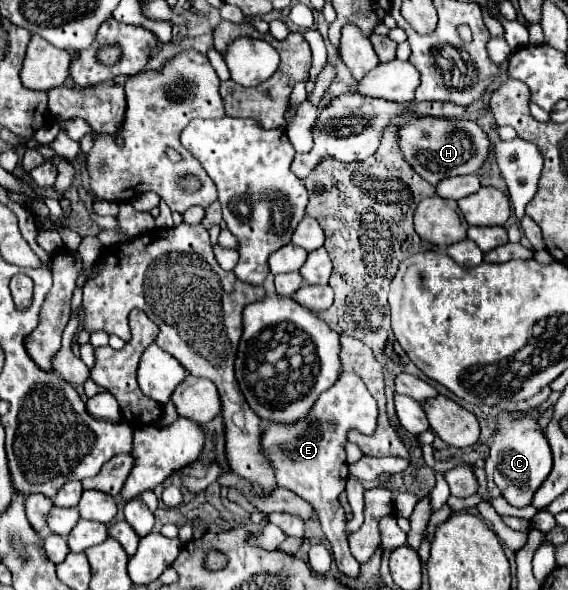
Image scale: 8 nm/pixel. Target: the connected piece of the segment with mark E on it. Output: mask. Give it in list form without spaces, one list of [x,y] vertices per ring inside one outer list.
[[[343,374],[329,390],[325,390],[315,406],[311,408],[311,414],[307,418],[293,422],[291,426],[283,422],[269,422],[267,428],[261,434],[261,448],[267,462],[271,462],[271,468],[275,470],[275,482],[277,486],[283,486],[287,490],[293,490],[301,498],[307,498],[309,502],[309,490],[345,490],[347,480],[347,460],[345,460],[345,442],[347,432],[351,428],[357,428],[363,434],[373,434],[377,426],[377,402],[365,388],[365,384],[355,374]]]

